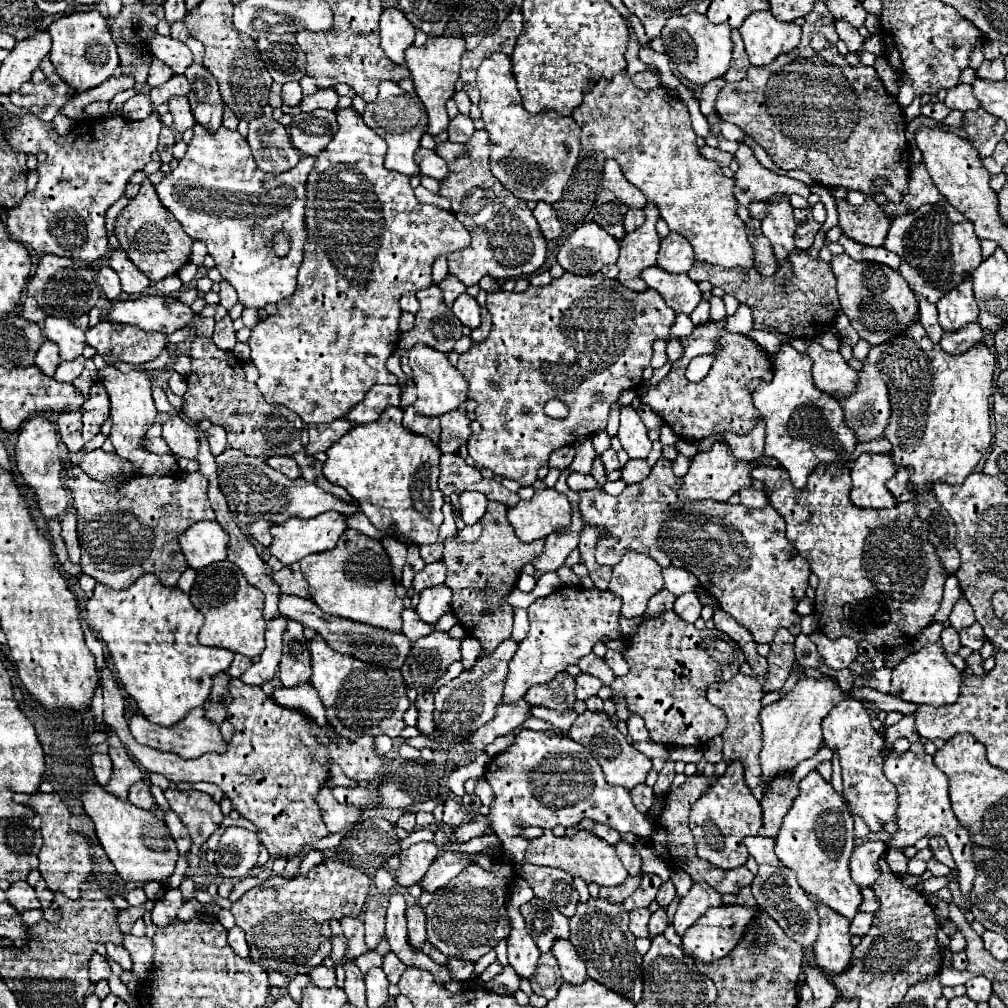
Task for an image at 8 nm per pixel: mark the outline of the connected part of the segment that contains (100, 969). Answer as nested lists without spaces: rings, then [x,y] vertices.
[[[93,953],[91,961],[89,961],[89,975],[91,975],[91,981],[97,983],[101,979],[111,979],[111,967],[109,967],[109,961],[99,955],[99,953]]]

